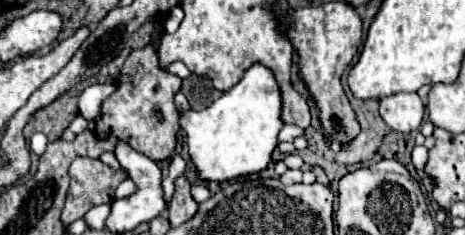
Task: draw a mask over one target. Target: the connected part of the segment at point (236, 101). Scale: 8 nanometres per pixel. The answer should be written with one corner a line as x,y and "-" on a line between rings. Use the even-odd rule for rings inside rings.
262,63
250,65
244,77
210,107
180,115
180,127
188,135
190,159
204,181
230,181
266,169
282,125
282,91
274,71

